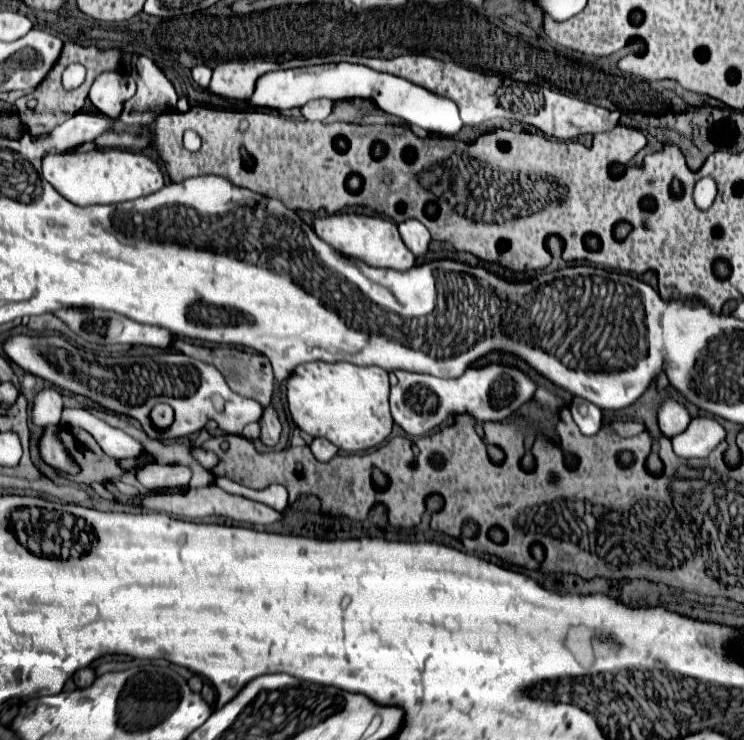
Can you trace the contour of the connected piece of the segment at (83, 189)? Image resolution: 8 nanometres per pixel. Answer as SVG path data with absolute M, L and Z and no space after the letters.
M92 149L86 153L46 155L42 161L42 177L74 205L122 203L156 193L164 187L164 175L156 161L126 149Z

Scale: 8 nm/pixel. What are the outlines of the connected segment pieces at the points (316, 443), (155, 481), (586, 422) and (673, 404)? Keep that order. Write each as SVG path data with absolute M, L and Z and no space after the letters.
M316 437L310 443L310 449L318 461L330 461L338 453L338 447L334 443L328 443L328 439L320 439L320 437Z
M152 461L134 469L134 475L138 483L144 485L148 491L162 491L188 487L192 471L186 465L162 465L158 461Z
M583 400L584 405L570 405L573 420L584 435L598 433L602 425L602 411L594 403Z
M666 395L666 399L662 401L662 405L658 407L658 425L660 425L660 431L666 435L666 437L674 437L678 433L682 433L688 423L690 423L690 411L684 403L680 403L674 395Z

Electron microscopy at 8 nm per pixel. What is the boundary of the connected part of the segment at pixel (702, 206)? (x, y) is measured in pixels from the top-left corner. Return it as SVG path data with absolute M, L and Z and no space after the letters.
M702 177L700 181L696 181L692 199L700 211L706 211L716 199L716 181L712 177Z

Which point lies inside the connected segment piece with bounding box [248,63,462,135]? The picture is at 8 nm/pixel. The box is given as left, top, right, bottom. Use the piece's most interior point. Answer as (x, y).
(279, 90)

